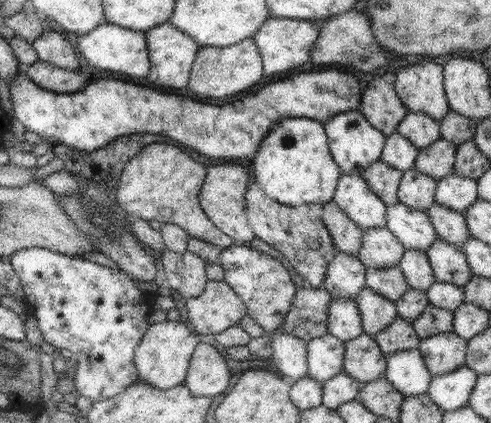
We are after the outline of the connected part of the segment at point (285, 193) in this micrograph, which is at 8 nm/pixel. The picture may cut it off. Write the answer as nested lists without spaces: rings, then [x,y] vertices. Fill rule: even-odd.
[[[285,118],[261,141],[253,159],[256,183],[265,195],[288,206],[324,204],[333,200],[342,171],[330,153],[324,125],[313,119]]]

